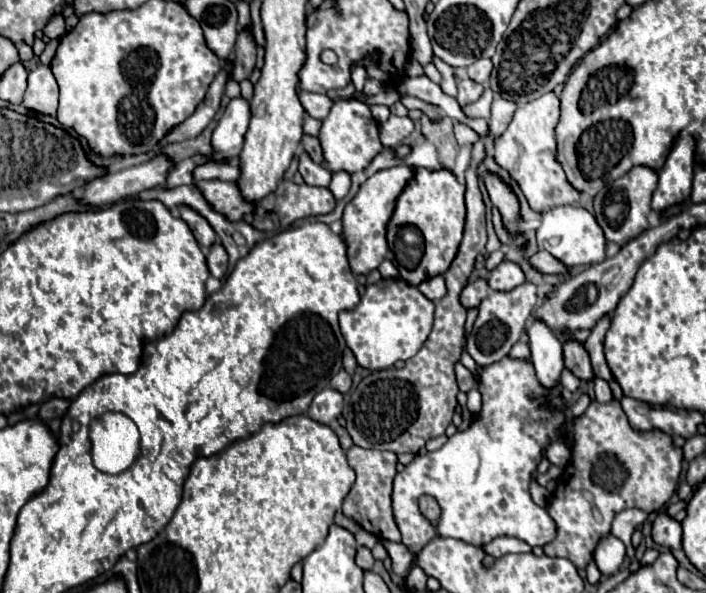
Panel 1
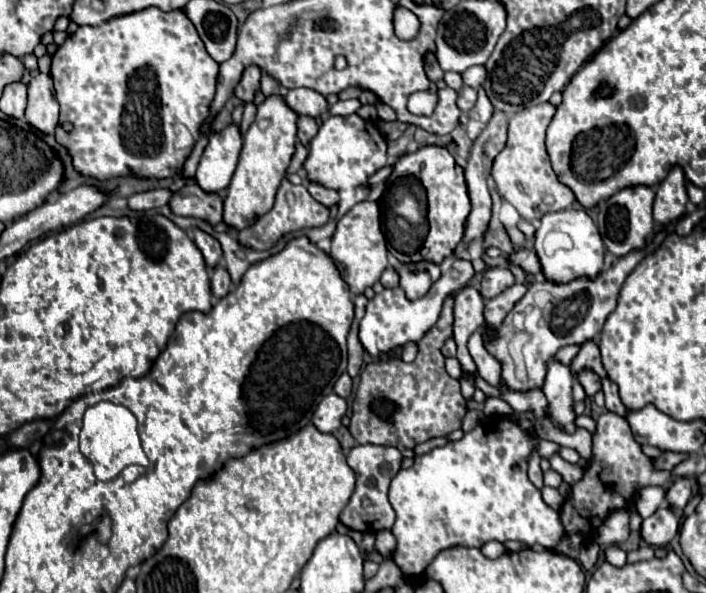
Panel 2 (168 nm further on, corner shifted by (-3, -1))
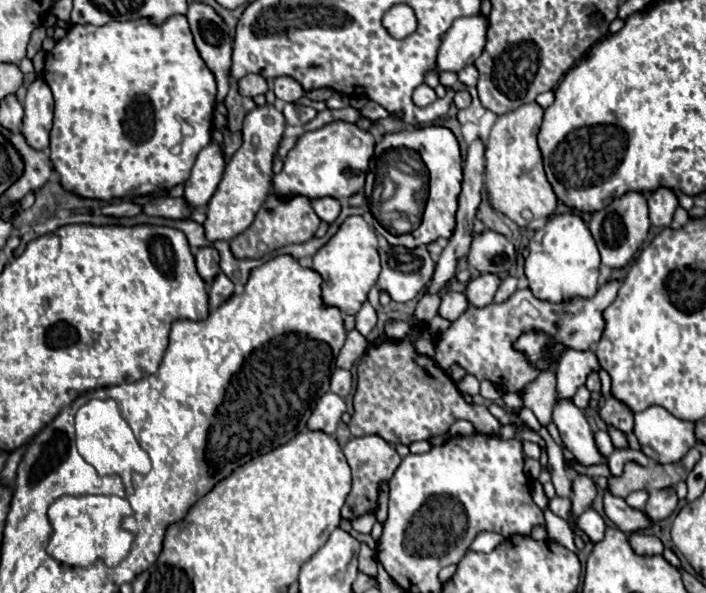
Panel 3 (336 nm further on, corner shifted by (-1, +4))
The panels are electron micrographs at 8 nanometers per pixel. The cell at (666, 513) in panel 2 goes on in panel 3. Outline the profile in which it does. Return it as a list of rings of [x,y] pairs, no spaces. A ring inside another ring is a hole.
[[[610,493],[604,495],[604,511],[606,511],[606,517],[624,533],[634,533],[650,527],[650,521],[642,511],[628,507],[624,499],[614,497]]]

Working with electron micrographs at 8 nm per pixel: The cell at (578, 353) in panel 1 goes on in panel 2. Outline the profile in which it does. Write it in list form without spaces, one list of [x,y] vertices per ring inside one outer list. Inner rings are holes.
[[[582,370],[582,372],[578,372],[576,378],[578,378],[578,382],[584,386],[584,390],[586,390],[588,396],[594,396],[594,394],[600,390],[600,378],[598,378],[596,372]]]

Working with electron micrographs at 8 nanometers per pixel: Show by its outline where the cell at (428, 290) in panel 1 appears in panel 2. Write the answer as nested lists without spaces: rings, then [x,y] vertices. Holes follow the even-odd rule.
[[[394,262],[394,268],[400,272],[400,286],[404,288],[410,300],[422,298],[438,280],[438,276],[442,276],[438,264],[434,262],[418,262],[418,264]]]

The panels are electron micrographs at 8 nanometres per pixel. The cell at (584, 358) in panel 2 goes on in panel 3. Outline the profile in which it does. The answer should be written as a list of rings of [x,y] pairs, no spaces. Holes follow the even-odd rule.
[[[568,349],[556,367],[556,397],[558,399],[572,399],[576,389],[586,383],[588,373],[598,371],[600,363],[592,351],[574,351]]]

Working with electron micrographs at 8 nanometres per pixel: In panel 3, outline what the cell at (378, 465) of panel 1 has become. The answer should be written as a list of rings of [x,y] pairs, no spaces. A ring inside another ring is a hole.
[[[366,435],[366,437],[354,437],[344,445],[344,455],[352,467],[352,491],[346,497],[346,503],[342,507],[342,517],[352,521],[364,513],[372,513],[378,507],[378,487],[382,481],[388,481],[396,467],[400,465],[400,455],[394,451],[390,443],[386,443],[378,435]]]

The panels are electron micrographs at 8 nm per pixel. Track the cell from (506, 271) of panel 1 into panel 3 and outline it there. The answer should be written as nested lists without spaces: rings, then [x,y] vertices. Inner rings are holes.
[[[492,273],[478,275],[466,285],[464,295],[472,307],[486,307],[492,303],[498,285],[500,285],[498,275],[492,275]]]

